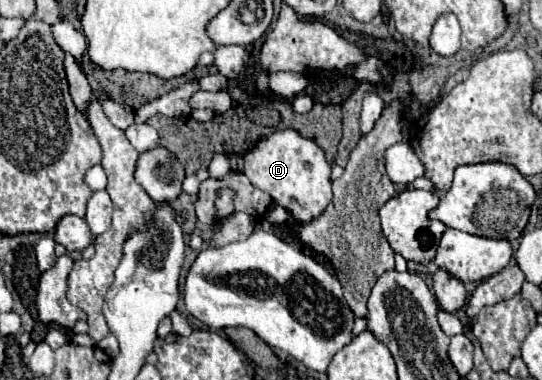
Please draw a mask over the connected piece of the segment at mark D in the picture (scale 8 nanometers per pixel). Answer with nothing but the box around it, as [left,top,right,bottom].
[244,128,332,222]

